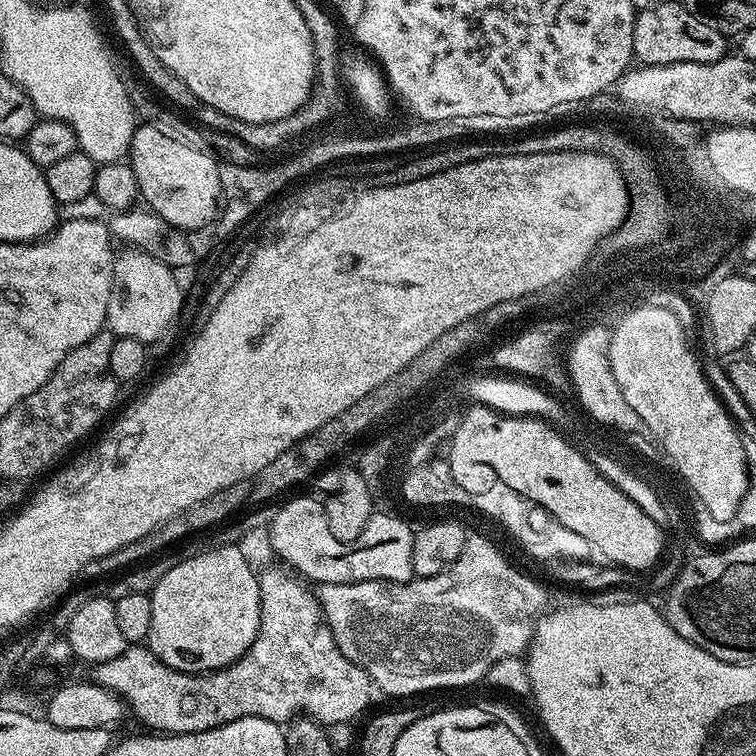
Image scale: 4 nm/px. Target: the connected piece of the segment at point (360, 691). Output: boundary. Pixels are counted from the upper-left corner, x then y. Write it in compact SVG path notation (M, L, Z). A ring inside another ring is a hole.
M287 567L268 568L259 573L260 632L254 642L232 664L216 668L213 672L175 672L162 662L147 646L128 646L118 658L102 662L91 669L91 679L101 687L115 692L132 712L145 724L145 729L156 734L183 734L205 732L226 726L238 718L266 718L281 726L297 719L301 714L318 720L325 726L344 724L364 712L372 700L372 679L342 650L332 637L330 626L324 621L324 611L316 593L303 579L297 578Z

